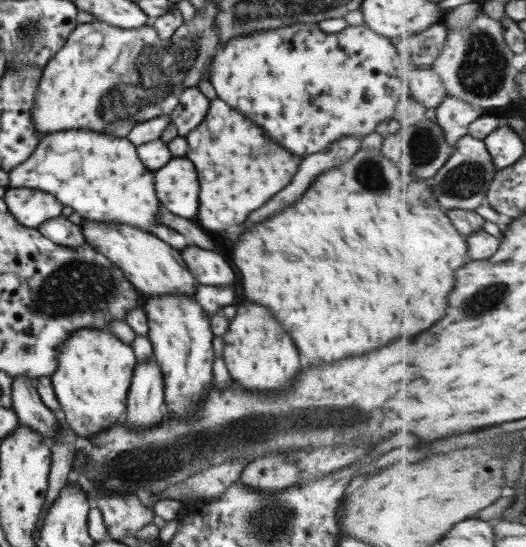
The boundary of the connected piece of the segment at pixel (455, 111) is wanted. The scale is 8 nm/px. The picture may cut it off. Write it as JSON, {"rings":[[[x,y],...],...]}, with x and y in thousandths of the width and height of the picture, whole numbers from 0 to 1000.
{"rings":[[[854,174],[823,208],[842,230],[850,245],[850,260],[869,269],[873,256],[892,247],[895,227],[924,208],[924,201]]]}

